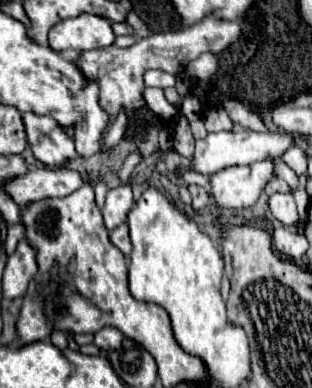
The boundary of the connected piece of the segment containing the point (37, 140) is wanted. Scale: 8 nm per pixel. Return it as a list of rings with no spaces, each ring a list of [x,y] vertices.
[[[24,113],[22,119],[28,133],[30,149],[40,163],[54,169],[76,157],[74,143],[68,139],[68,135],[62,129],[58,129],[52,117]]]

